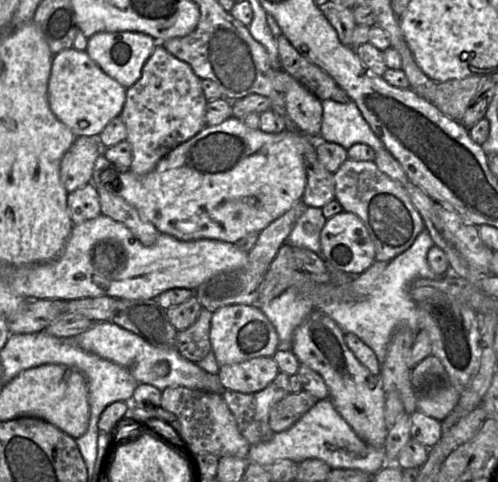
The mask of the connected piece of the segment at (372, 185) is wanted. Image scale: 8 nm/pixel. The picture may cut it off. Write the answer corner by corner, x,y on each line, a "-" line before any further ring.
348,157
333,175
335,199
344,211
356,214
364,223
375,245
375,261
390,263
406,251
425,229
406,189
383,173
374,161
355,161

